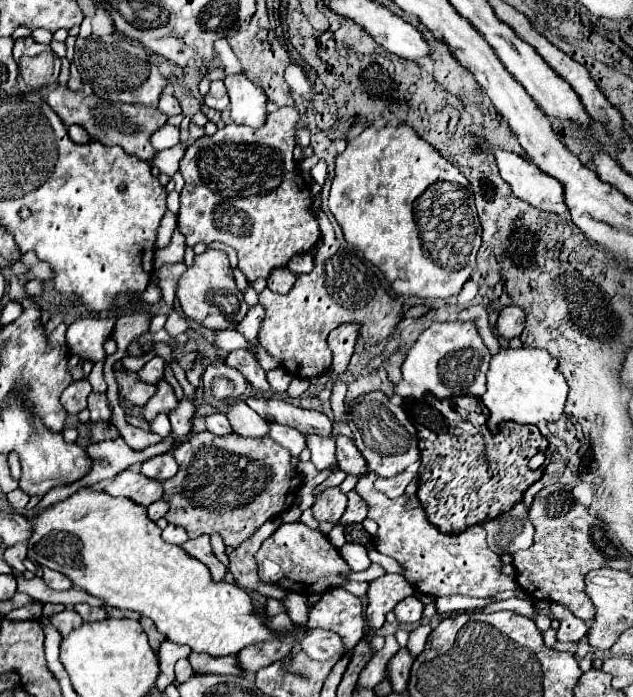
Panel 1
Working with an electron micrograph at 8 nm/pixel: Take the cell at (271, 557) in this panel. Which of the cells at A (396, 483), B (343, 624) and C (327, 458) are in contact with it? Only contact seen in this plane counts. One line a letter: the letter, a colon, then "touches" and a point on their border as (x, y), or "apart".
A: apart
B: touches (331, 587)
C: apart

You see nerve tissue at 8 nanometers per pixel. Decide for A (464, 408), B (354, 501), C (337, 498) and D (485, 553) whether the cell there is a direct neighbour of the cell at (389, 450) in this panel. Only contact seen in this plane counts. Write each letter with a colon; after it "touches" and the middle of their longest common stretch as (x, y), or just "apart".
A: touches (415, 430)
B: apart
C: apart
D: touches (374, 472)

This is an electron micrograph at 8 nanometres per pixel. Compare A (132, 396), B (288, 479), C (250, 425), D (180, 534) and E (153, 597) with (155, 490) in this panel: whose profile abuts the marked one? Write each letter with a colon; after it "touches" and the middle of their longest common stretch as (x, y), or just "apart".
A: apart
B: touches (162, 490)
C: apart
D: apart
E: touches (125, 497)

